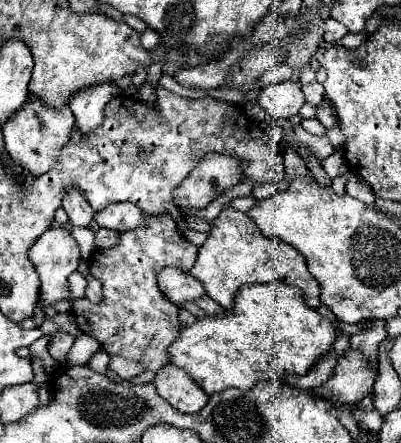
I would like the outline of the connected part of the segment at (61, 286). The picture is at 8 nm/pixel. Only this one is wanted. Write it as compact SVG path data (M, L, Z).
M48 227L48 231L44 231L36 243L28 249L28 257L40 277L40 303L38 307L34 309L34 315L32 318L39 327L44 321L44 309L50 307L52 303L56 301L62 301L62 299L68 299L68 275L74 273L78 269L78 263L80 263L80 249L78 249L78 243L70 237L70 233L66 229L54 229L54 227Z

